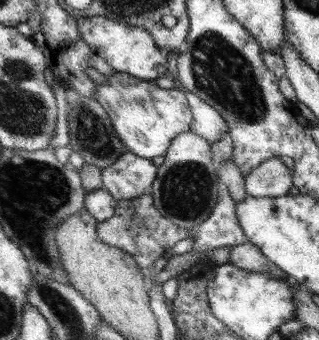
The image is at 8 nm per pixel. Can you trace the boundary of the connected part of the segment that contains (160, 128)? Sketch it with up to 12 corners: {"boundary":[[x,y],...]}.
{"boundary":[[116,71],[97,83],[128,151],[165,156],[193,126],[185,91]]}

